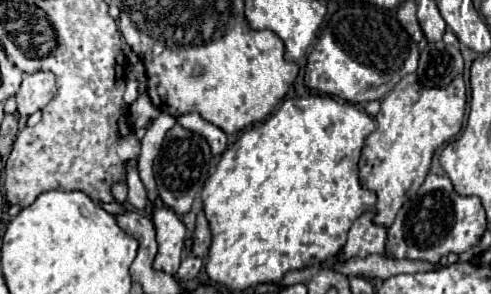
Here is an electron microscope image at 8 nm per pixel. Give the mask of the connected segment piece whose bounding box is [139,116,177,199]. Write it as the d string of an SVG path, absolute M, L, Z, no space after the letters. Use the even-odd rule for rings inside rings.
M161 116L155 120L153 126L147 128L145 138L141 140L141 152L139 152L139 176L147 188L148 198L156 199L157 188L153 180L153 158L159 152L159 146L163 144L163 136L169 128L173 128L177 120L173 116Z

